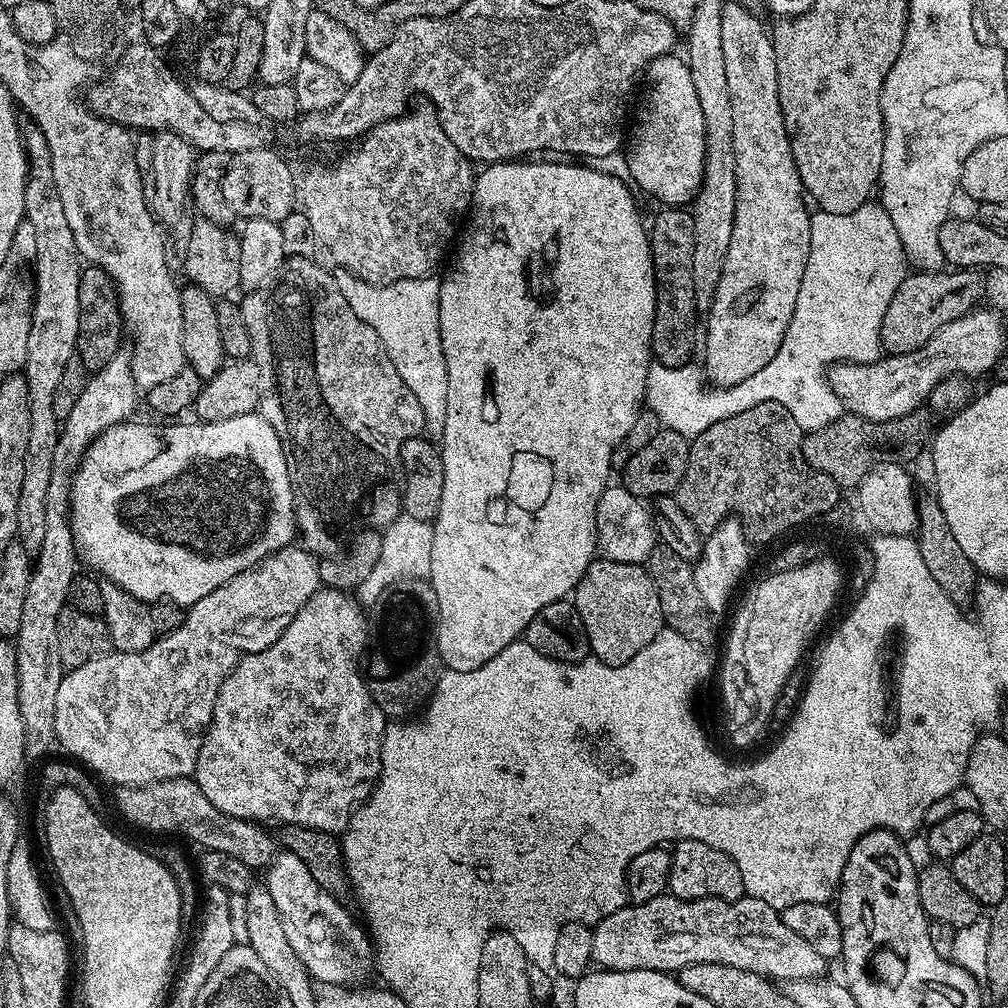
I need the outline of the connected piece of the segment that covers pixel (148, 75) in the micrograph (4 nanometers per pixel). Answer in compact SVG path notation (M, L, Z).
M143 38L137 40L138 42L132 43L131 41L128 45L125 45L124 51L120 53L119 59L113 65L109 74L95 83L96 104L94 103L94 111L96 115L104 120L114 121L116 124L134 130L137 130L136 128L152 130L151 132L175 130L192 145L197 153L222 152L231 154L242 150L265 147L264 132L260 128L255 128L257 126L255 123L218 122L216 119L210 118L210 114L206 114L206 110L202 110L202 106L198 106L198 102L194 102L191 87L187 83L183 84L162 60L161 56L163 55L159 52L159 49L153 47L151 43Z

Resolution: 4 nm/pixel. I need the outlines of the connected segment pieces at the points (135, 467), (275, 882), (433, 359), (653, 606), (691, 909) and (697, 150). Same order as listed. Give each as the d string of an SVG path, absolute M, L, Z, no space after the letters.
M251 412L250 414L242 414L238 418L226 418L222 422L195 422L196 424L180 424L184 422L172 422L169 428L159 428L156 424L132 424L133 422L125 422L123 424L115 424L110 426L106 431L101 433L96 440L89 445L84 452L80 464L77 466L72 475L71 488L69 490L69 506L71 515L69 516L69 526L72 528L73 542L76 548L77 557L81 561L84 560L89 564L93 573L99 574L103 579L116 583L118 587L126 591L127 594L134 594L134 598L145 602L155 602L157 600L167 600L169 604L179 604L181 606L190 606L194 602L198 602L202 598L206 598L206 594L210 594L218 586L222 586L226 582L230 582L232 578L243 572L249 572L251 568L261 564L268 556L273 556L279 548L289 547L297 539L296 530L296 495L292 493L292 483L290 482L290 474L286 470L286 458L282 450L282 442L278 442L278 434L274 434L274 426L270 426L270 422L266 422L266 418Z
M287 850L277 851L276 857L266 869L268 881L266 887L270 898L274 898L274 906L278 906L278 918L282 918L282 927L286 929L286 938L290 942L294 954L306 966L308 975L313 981L321 984L342 984L345 986L360 986L374 968L374 946L370 936L363 927L356 925L356 920L347 912L345 905L327 893L322 886L318 886L313 875L301 858Z
M337 267L334 275L338 290L342 290L342 298L350 302L350 310L354 310L354 314L358 314L366 326L374 326L374 334L378 334L390 362L394 362L394 370L398 370L402 382L406 382L406 386L410 386L414 393L414 398L418 398L418 406L422 406L424 411L424 432L432 438L443 436L446 426L446 358L442 354L442 334L438 322L440 280L429 274L406 278L393 284L368 284L342 267Z
M603 558L593 560L586 574L582 574L578 582L574 603L582 618L582 626L586 626L586 638L591 655L603 664L615 668L623 664L631 664L632 659L642 654L642 650L646 650L646 646L650 646L661 628L665 627L662 602L658 602L658 590L654 590L654 582L644 564L627 564Z
M671 894L650 898L650 902L629 903L602 918L592 928L592 959L601 969L614 972L626 970L654 970L669 974L679 973L691 964L725 964L738 970L767 976L773 982L815 980L825 975L826 961L810 942L798 938L786 922L780 920L777 909L766 902L745 894L740 900L698 898L683 900Z
M676 55L659 56L648 62L642 76L643 87L645 84L648 89L626 144L631 183L646 195L661 200L659 203L664 206L691 205L702 186L706 162L706 122L702 122L702 106L690 79L687 59Z

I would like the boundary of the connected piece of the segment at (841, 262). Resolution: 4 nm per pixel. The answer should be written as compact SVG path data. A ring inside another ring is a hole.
M879 202L858 206L858 210L850 210L850 214L816 210L811 217L810 254L806 258L802 286L798 286L798 302L794 302L794 314L790 318L790 326L786 326L778 354L774 354L772 361L762 366L762 370L750 374L742 382L708 388L704 388L706 373L699 363L662 366L654 362L646 378L644 399L647 411L654 413L664 428L691 438L702 434L702 430L710 430L710 426L714 426L714 422L722 422L722 418L734 418L734 414L742 414L742 410L750 410L750 406L758 406L758 402L771 400L786 406L794 422L798 422L800 431L805 434L845 415L844 404L833 394L826 373L833 364L872 365L875 360L881 359L882 318L886 314L886 306L890 306L890 298L894 298L898 286L902 286L904 277L909 275L910 265L902 250L902 238L898 238L898 230L894 230L890 214L886 214Z

